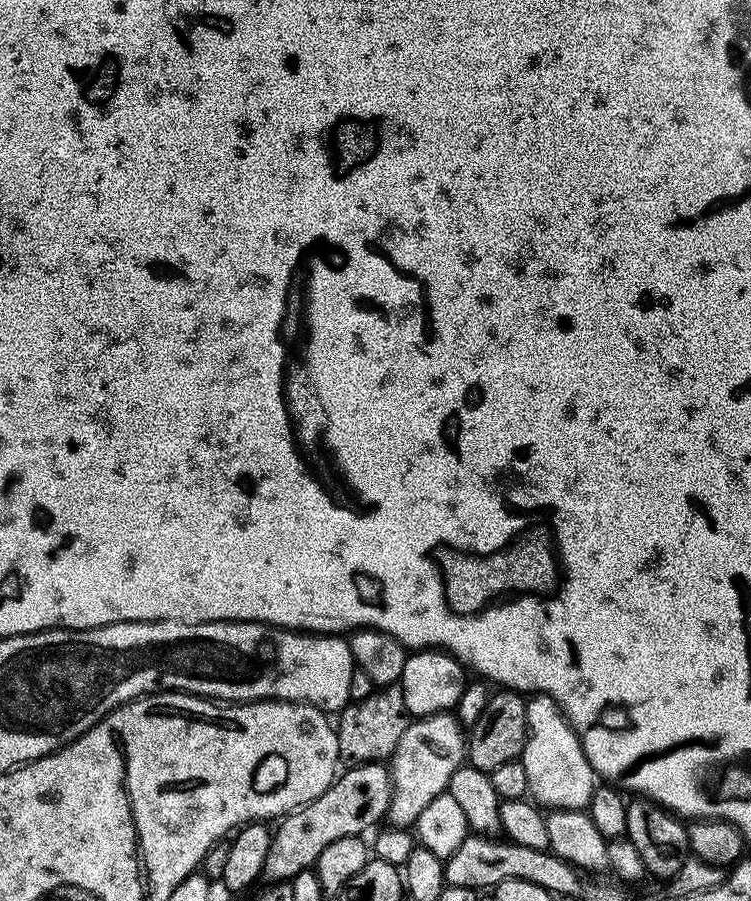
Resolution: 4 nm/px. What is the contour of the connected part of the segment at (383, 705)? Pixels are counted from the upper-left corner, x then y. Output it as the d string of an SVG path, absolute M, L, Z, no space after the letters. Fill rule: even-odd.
M357 669L353 685L350 686L350 696L353 703L339 713L336 728L341 761L351 762L356 766L391 761L402 742L402 734L406 734L410 723L410 713L406 710L404 693L396 686L376 690L370 676Z

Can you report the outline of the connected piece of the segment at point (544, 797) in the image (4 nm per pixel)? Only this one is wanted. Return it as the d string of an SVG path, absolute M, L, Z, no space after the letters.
M533 695L528 700L528 741L524 747L522 765L524 776L528 779L531 799L543 809L549 811L583 811L591 805L593 794L598 787L598 777L584 753L580 736L568 723L564 712L548 696Z

